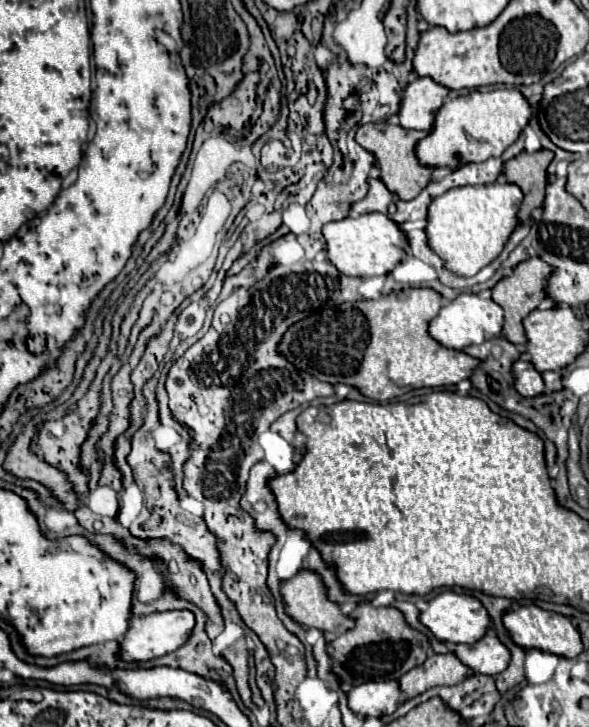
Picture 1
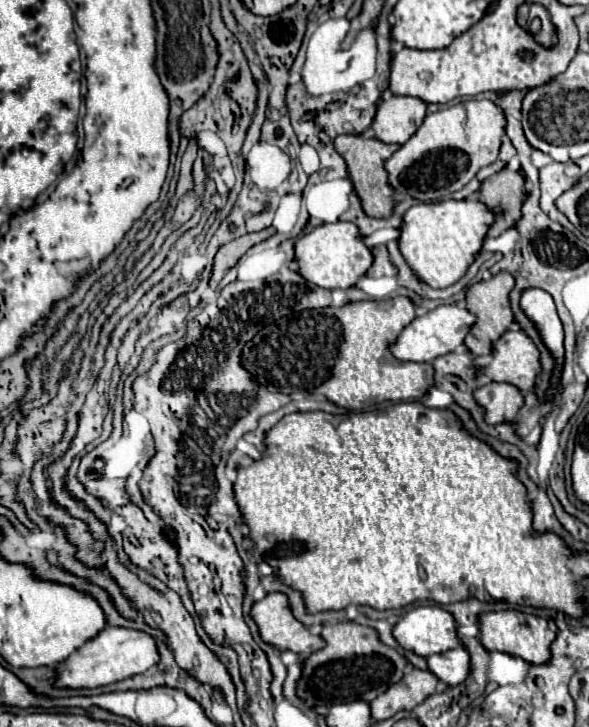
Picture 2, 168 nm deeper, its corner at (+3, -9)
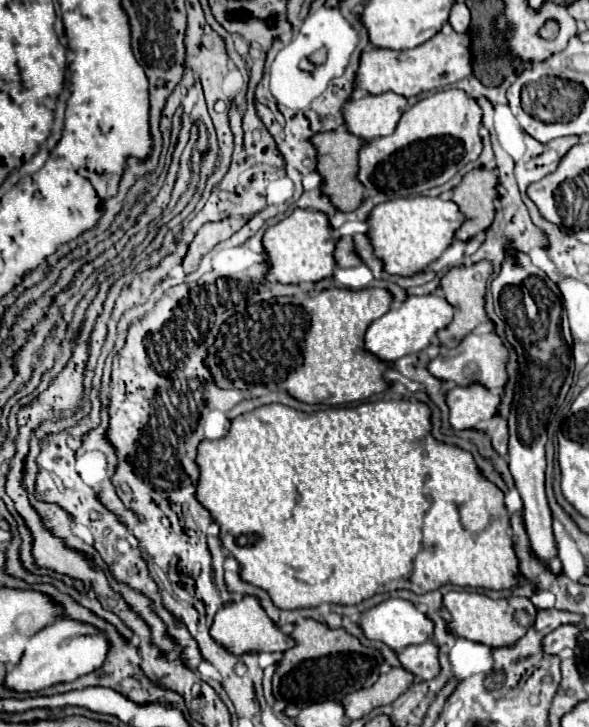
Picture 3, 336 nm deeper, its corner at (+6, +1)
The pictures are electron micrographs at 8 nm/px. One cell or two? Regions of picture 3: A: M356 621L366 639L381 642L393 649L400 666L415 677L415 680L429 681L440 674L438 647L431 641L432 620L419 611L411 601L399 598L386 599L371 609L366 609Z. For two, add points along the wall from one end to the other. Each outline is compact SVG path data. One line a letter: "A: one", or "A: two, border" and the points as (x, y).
A: two, border (430, 640), (418, 644), (410, 644), (396, 652)

